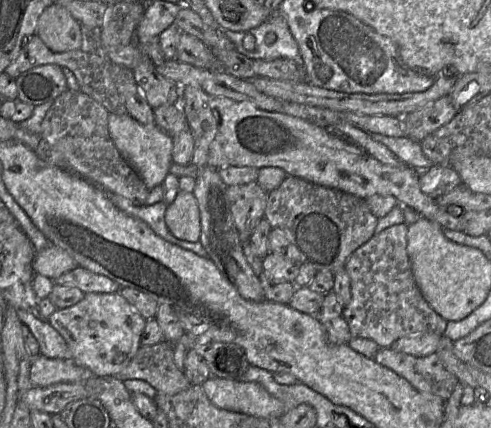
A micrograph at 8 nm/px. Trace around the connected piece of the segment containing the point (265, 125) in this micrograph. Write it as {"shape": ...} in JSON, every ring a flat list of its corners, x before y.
{"shape":[[211,96,209,102,210,108,219,113,220,122,215,139,210,145,207,163,218,170,230,166,256,169,278,167,289,176,363,200,373,195,392,196,421,217,453,231,464,230,474,217,473,211,464,210,457,216,452,215,437,199,424,194,419,186,421,172,424,170,416,170,405,164,398,167,383,164,330,129,284,113,260,109,249,101]]}

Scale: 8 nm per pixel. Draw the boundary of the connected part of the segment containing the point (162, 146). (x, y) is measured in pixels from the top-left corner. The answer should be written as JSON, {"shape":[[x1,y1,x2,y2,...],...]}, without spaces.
{"shape":[[108,115,109,134,124,160,136,171,146,187,153,189,162,184,173,163,172,137,157,125,142,125,127,115]]}

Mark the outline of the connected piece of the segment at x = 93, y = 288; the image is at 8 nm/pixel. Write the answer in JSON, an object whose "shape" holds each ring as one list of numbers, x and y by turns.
{"shape":[[76,267,53,281,55,285,75,287,85,294,114,293,121,289,120,285,110,278,94,274,81,267]]}

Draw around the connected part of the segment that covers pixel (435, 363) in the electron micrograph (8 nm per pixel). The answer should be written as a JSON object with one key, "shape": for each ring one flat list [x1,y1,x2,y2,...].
{"shape":[[380,348,374,360,406,379,420,392,430,393,446,401,459,382,442,364,438,355,415,357,396,352,392,348]]}

